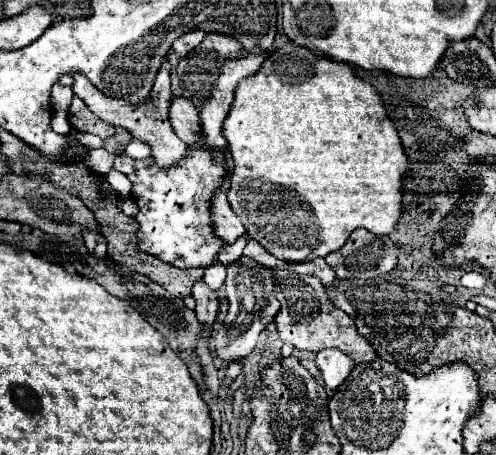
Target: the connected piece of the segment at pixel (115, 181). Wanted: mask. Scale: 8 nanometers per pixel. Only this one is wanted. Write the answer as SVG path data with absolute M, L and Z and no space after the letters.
M112 169L108 174L105 175L105 179L111 185L111 188L115 192L119 192L121 196L129 196L129 179L123 173Z

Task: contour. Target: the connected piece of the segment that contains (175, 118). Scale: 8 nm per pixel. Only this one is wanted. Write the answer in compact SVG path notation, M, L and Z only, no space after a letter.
M173 96L169 106L169 122L175 130L175 134L185 144L195 144L199 140L199 116L191 100L183 96Z

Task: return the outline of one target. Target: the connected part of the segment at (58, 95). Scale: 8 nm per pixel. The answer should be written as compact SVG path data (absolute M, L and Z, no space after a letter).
M53 84L51 86L51 106L55 110L63 110L67 112L69 110L69 104L71 104L71 98L73 98L73 90L69 86L63 86L63 84Z

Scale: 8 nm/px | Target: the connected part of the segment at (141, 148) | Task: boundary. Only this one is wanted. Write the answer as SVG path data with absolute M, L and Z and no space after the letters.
M131 140L127 144L127 154L131 158L149 158L149 148L145 148L145 144L139 144L139 140Z

